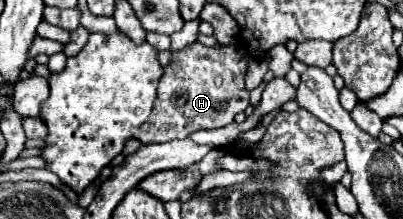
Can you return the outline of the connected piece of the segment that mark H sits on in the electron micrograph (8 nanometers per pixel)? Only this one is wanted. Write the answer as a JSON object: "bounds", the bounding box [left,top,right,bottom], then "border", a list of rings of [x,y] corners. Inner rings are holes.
{"bounds":[133,42,249,144],"border":[[[201,42],[173,52],[173,62],[161,76],[151,116],[143,126],[133,130],[133,138],[141,144],[169,142],[175,138],[187,138],[201,128],[213,130],[231,124],[235,114],[249,106],[249,92],[245,90],[247,60],[245,52],[237,46],[207,48]]]}

